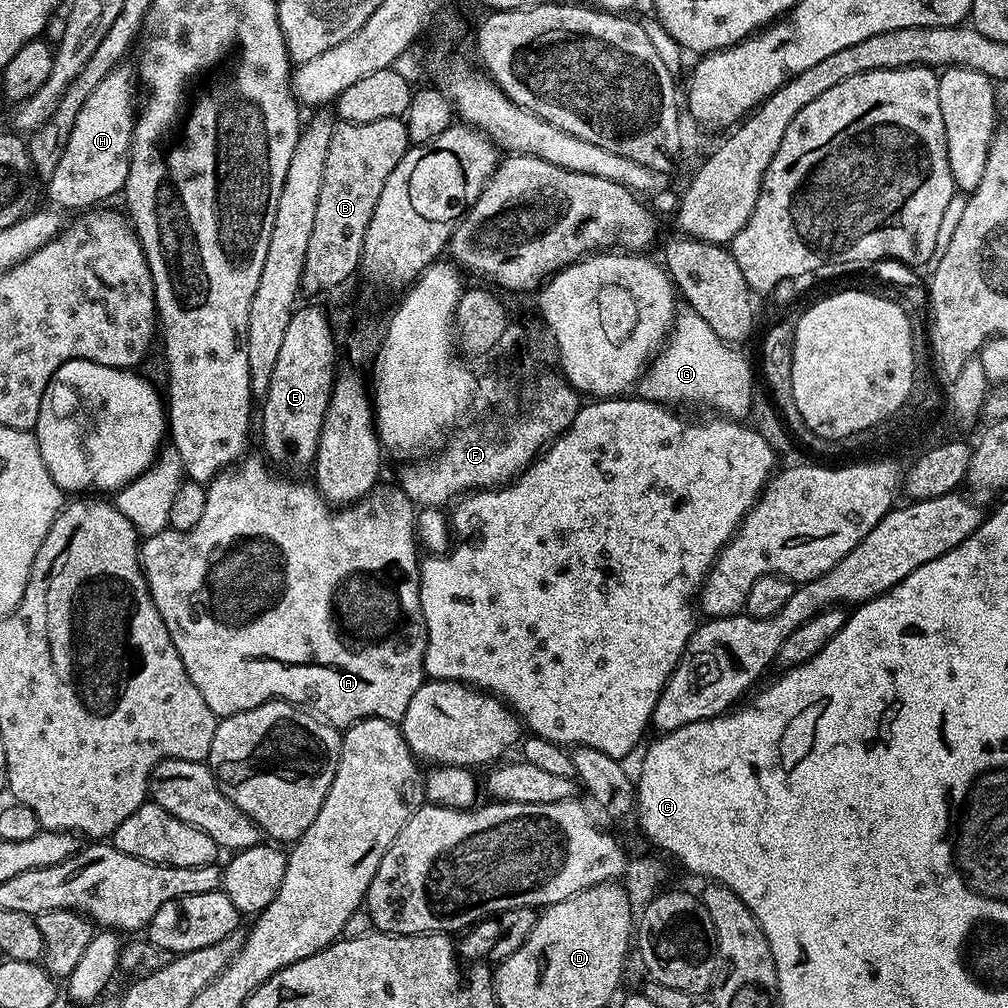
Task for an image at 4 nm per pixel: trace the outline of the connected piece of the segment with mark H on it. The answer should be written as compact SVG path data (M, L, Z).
M117 66L109 72L94 94L82 102L82 110L78 110L78 118L74 118L74 130L70 130L70 142L66 142L66 150L62 150L62 158L58 161L58 170L47 177L48 196L55 207L80 208L88 210L100 206L103 200L123 189L128 177L128 158L132 150L132 95L136 88L132 85L134 72L125 66Z

